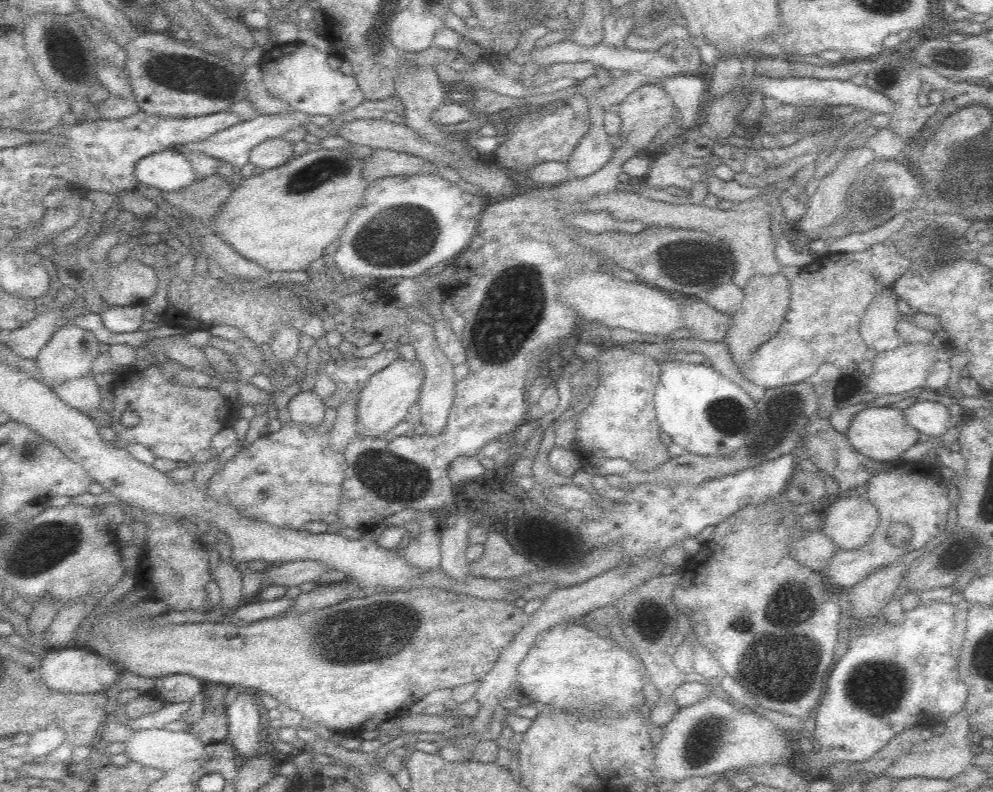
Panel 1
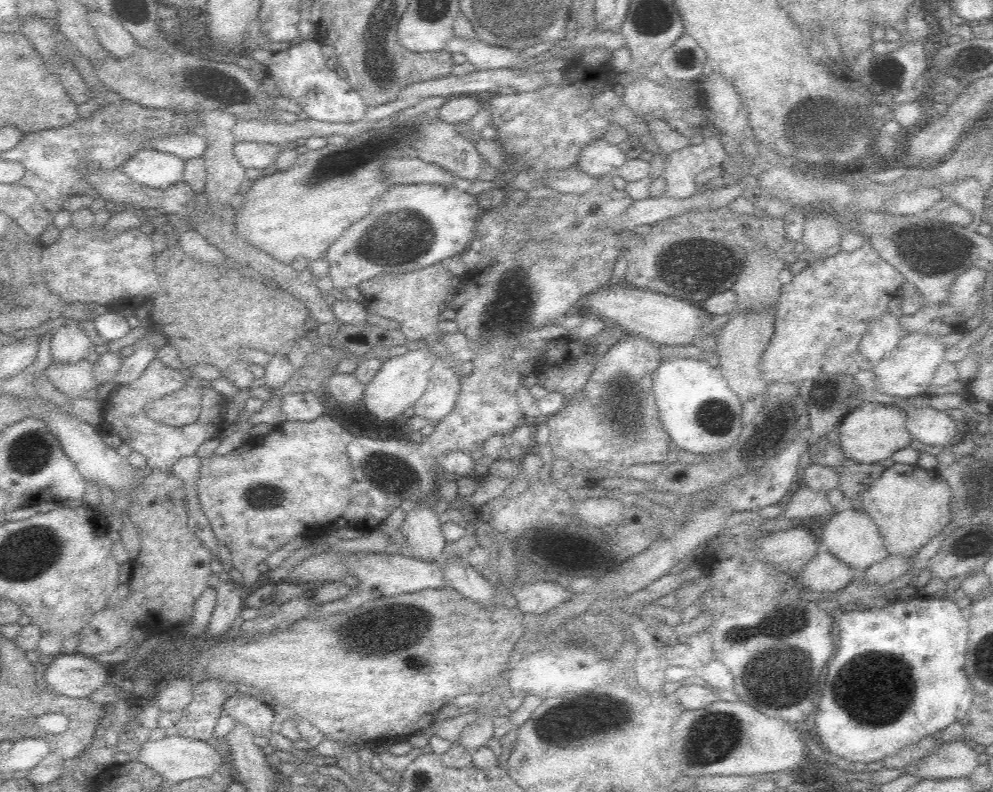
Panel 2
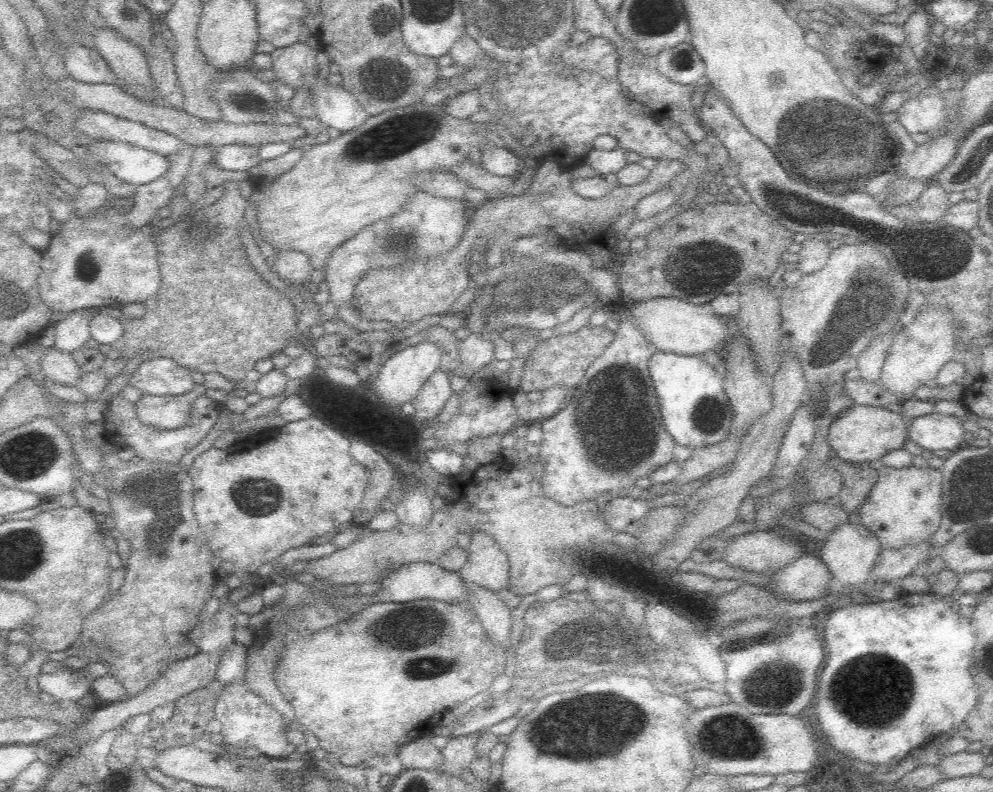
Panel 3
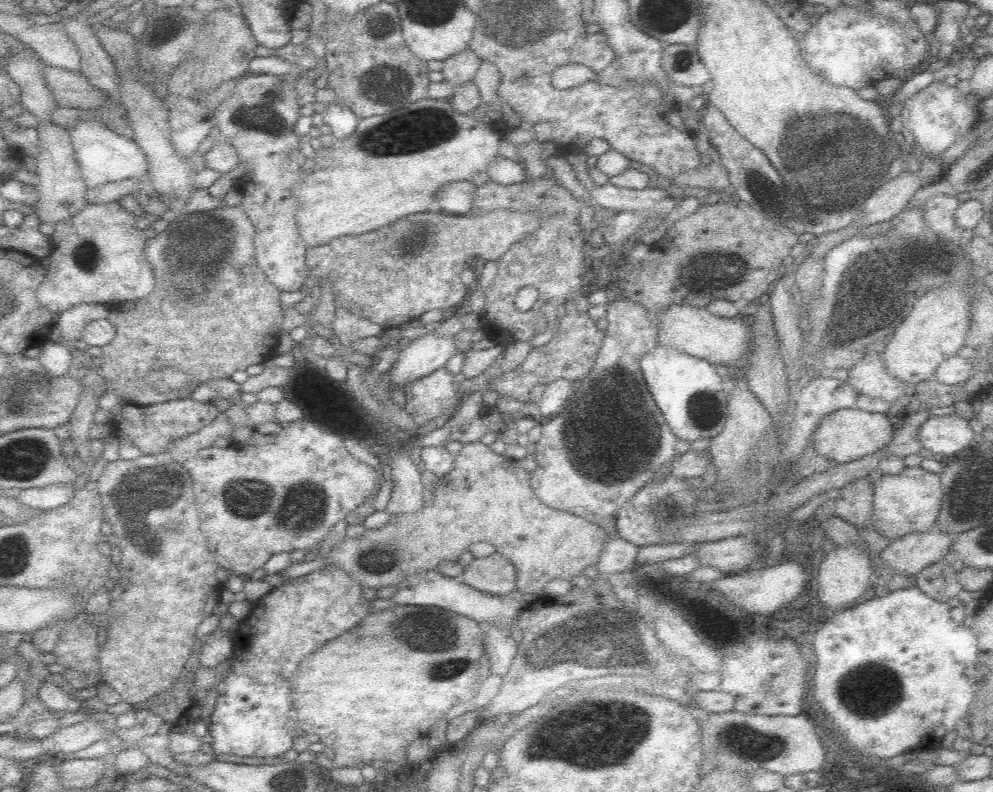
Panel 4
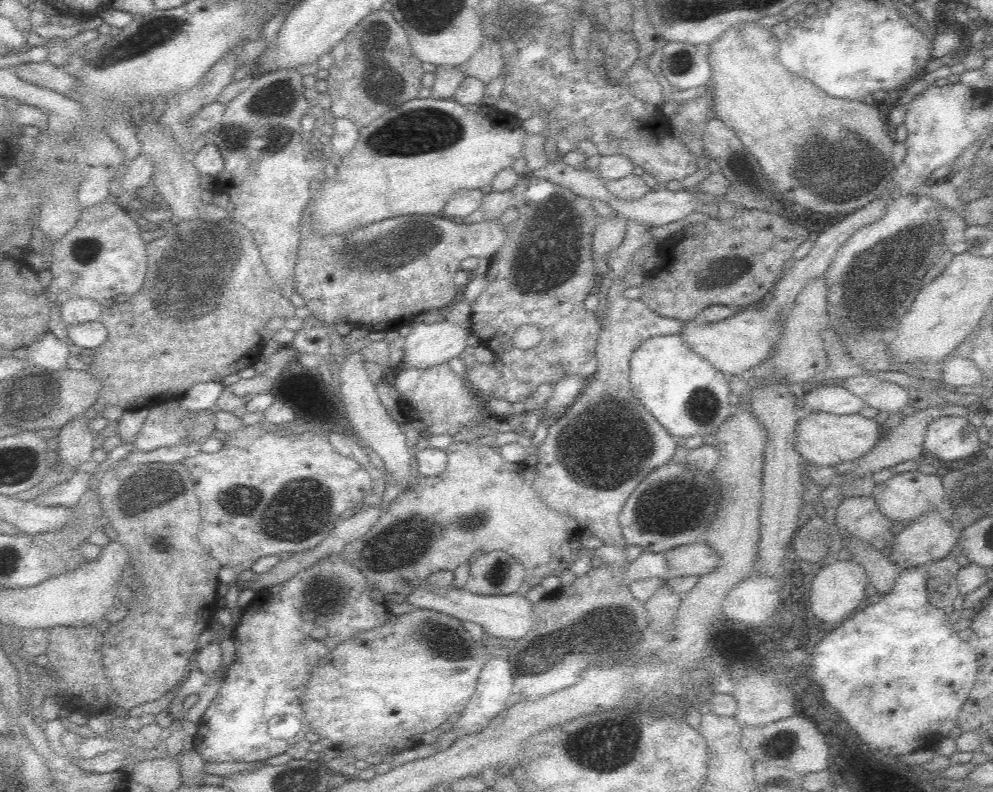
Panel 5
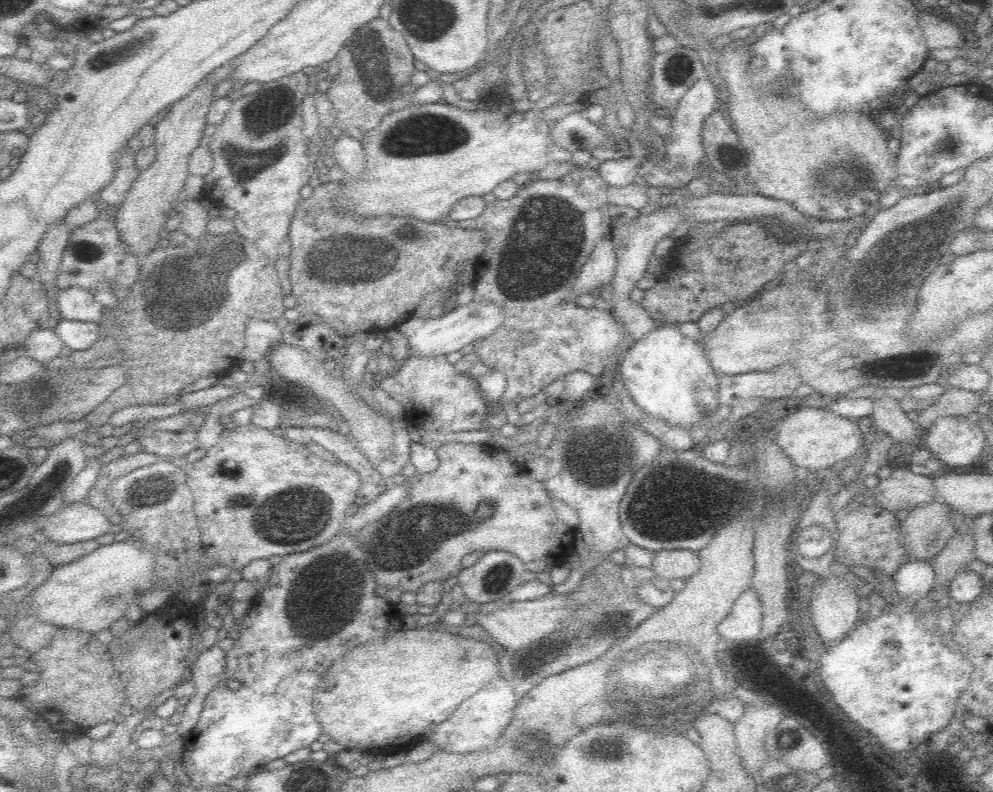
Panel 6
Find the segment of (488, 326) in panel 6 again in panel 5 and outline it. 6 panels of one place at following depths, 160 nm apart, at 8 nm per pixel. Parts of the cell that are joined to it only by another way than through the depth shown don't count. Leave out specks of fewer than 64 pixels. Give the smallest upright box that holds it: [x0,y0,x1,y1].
[402,318,470,368]

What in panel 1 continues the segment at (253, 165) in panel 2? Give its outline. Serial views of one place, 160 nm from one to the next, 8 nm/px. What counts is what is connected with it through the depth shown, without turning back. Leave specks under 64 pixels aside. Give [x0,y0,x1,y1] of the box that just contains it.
[249,136,294,171]

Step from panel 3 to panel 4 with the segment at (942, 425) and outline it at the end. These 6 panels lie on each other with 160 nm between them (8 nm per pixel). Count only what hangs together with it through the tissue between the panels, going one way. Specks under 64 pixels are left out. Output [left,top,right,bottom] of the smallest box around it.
[918,415,973,458]

